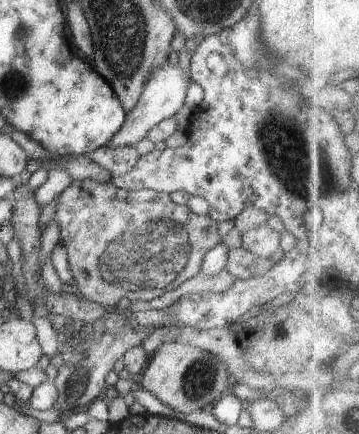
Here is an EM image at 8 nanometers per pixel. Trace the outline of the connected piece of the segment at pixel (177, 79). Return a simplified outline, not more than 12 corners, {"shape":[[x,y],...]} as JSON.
{"shape":[[166,61],[105,147],[136,147],[184,105],[191,82]]}

